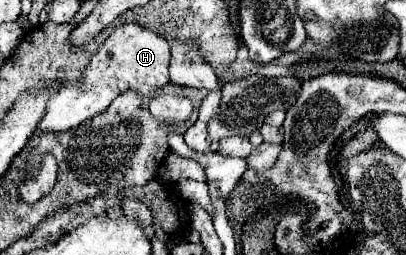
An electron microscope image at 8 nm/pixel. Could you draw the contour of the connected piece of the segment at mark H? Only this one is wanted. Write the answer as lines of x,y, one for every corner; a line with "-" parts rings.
125,24
117,26
111,36
103,42
103,46
93,54
91,62
83,70
83,78
75,84
67,84
59,90
59,94
47,104
47,112
43,120
39,122
35,134
31,136
29,144
41,134
41,132
65,132
75,126
79,126
83,120
105,112
111,100
119,96
125,90
135,90
143,96
149,96
151,92
163,88
169,82
169,48
167,42
155,34
153,30
141,26
141,24

